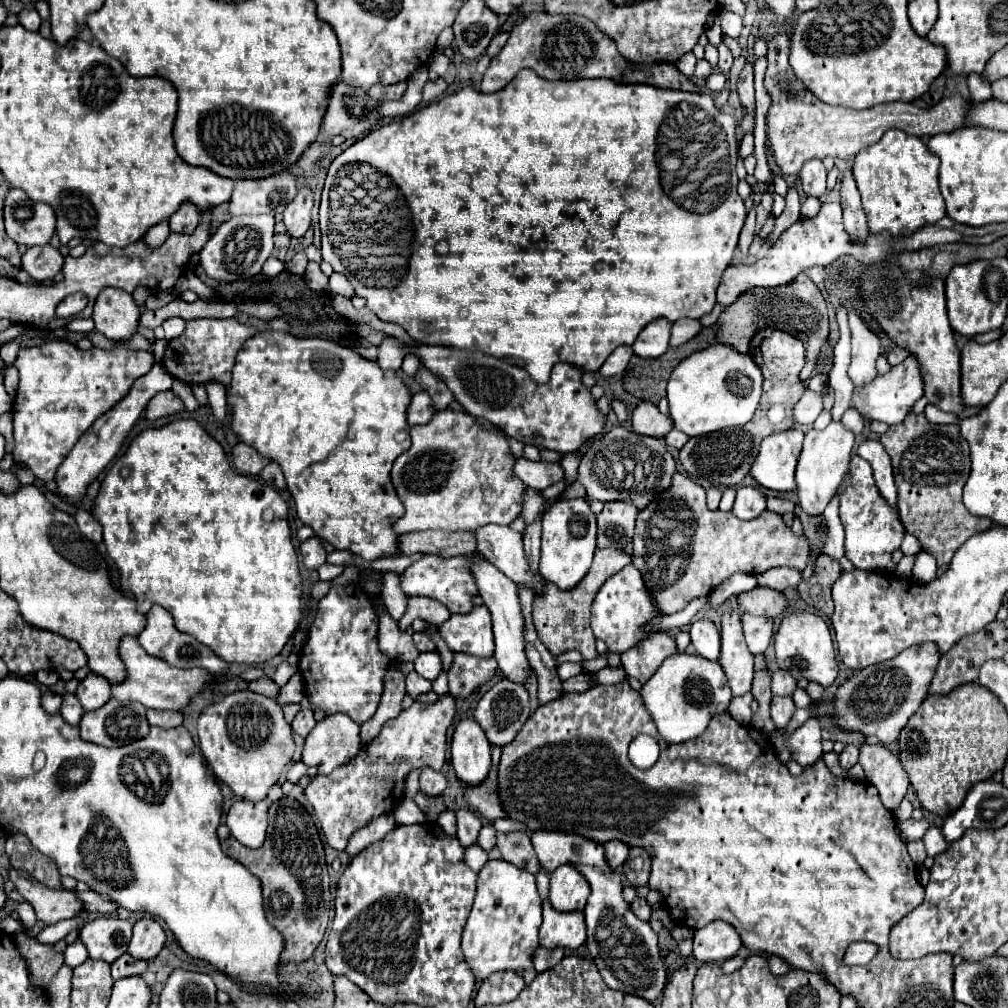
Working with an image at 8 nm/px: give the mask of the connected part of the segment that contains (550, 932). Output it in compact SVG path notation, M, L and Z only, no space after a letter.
M549 899L543 901L543 925L539 929L539 945L545 949L577 949L585 943L585 921L581 911L571 911L571 913L559 913L551 907Z

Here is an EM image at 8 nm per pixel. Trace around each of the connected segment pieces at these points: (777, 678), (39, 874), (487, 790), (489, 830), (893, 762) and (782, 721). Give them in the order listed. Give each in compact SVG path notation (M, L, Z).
M787 669L773 671L773 675L771 675L773 695L793 695L795 687L797 687L797 683L795 683L795 679L791 677L791 673Z
M21 833L9 835L7 845L5 845L5 853L9 855L9 861L13 867L31 873L39 883L43 883L51 889L61 889L59 871L45 855L41 855L31 845L31 841L25 835L21 835Z
M492 746L489 777L477 787L467 787L465 785L465 791L467 791L465 797L467 797L469 805L473 805L487 819L501 819L501 817L505 817L505 809L503 809L499 793L497 793L497 765L499 765L500 757L501 748Z
M485 825L485 827L481 829L481 833L479 833L477 843L479 843L479 847L485 849L485 851L493 849L493 847L495 847L495 829L493 829L491 825Z
M861 745L859 765L865 771L865 779L877 787L883 805L889 811L895 811L903 801L909 779L901 767L899 757L889 753L889 749L881 749L879 745Z
M773 697L771 701L771 719L777 729L785 729L795 713L795 703L791 697Z

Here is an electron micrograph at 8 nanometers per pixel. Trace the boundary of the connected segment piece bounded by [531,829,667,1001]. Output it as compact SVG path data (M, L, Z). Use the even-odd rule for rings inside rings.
M541 829L531 833L531 841L541 861L541 867L547 873L553 873L559 865L569 863L577 867L579 873L587 879L591 887L591 895L583 909L587 921L587 947L605 983L611 989L619 989L623 993L637 995L647 1001L655 1001L661 995L667 981L663 959L657 947L657 933L651 929L649 923L635 917L635 913L631 911L631 903L623 899L623 881L607 865L603 845L577 833Z

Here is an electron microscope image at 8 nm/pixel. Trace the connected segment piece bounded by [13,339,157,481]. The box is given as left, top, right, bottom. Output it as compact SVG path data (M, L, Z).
M45 341L37 347L19 349L15 367L19 369L19 389L13 403L13 429L15 429L15 449L13 459L21 465L29 467L33 475L41 481L51 481L55 477L55 469L63 463L67 453L73 449L77 439L103 415L117 405L131 389L131 385L143 377L157 363L155 355L149 351L137 349L97 349L91 347L87 351L77 349L69 341Z

